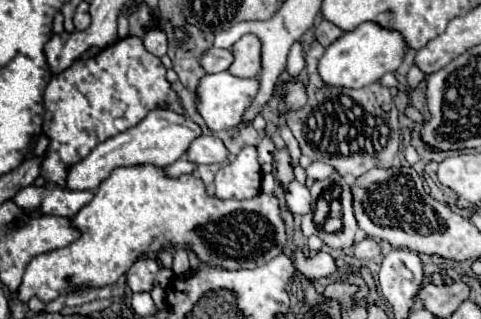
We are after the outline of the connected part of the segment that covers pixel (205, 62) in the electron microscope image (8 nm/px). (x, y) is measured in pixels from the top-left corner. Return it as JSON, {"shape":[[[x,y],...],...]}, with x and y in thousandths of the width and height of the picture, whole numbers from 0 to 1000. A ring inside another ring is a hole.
{"shape":[[[441,150],[432,157],[424,176],[420,176],[420,207],[432,232],[449,232],[449,226],[466,226],[478,213],[486,188],[486,169],[478,157],[453,157],[453,150]]]}

